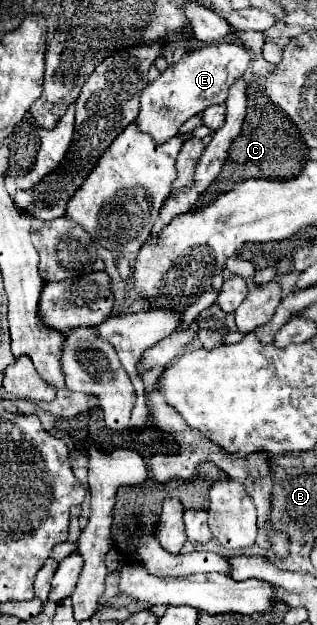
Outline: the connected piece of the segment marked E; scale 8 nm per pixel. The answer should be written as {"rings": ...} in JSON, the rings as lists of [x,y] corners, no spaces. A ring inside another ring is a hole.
{"rings":[[[222,41],[220,45],[204,45],[182,55],[178,63],[168,67],[156,81],[142,91],[142,105],[136,125],[150,133],[154,141],[164,143],[180,131],[180,125],[202,113],[210,105],[224,103],[228,89],[240,79],[250,63],[250,51],[244,45]]]}

